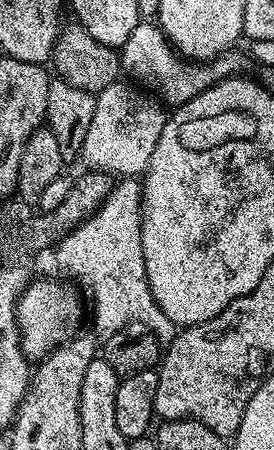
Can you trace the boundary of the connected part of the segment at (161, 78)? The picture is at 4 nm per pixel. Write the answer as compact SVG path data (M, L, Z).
M142 21L138 27L134 27L119 54L123 74L130 75L129 78L141 86L146 85L145 88L154 92L165 104L172 104L172 107L184 105L209 86L237 74L242 63L241 57L234 51L221 54L209 67L187 63L176 53L160 27L152 21Z

